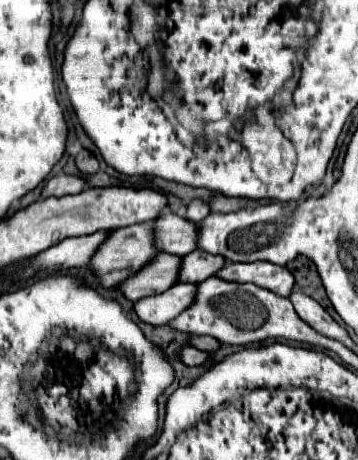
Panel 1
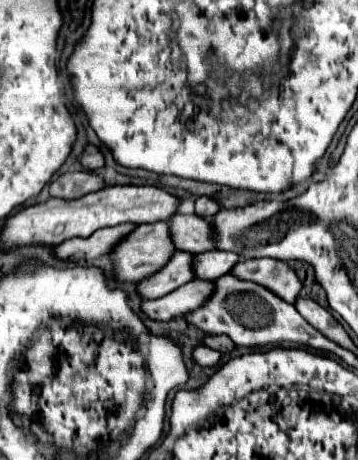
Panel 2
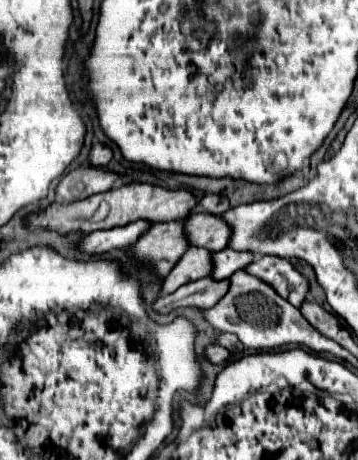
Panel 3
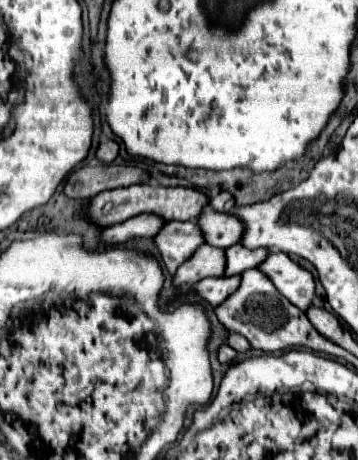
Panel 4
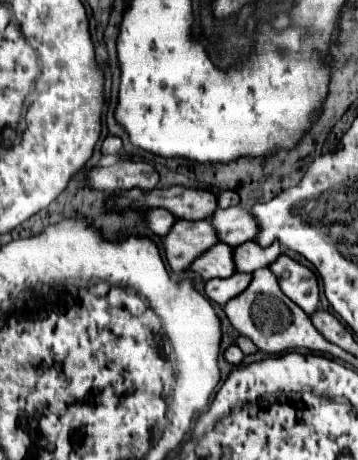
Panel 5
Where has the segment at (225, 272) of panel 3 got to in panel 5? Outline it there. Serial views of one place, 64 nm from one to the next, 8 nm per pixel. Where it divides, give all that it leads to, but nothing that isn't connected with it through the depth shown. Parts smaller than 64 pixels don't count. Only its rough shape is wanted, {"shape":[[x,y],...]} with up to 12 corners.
{"shape":[[248,242],[236,248],[238,272],[254,272],[278,260],[278,242],[260,246]]}

